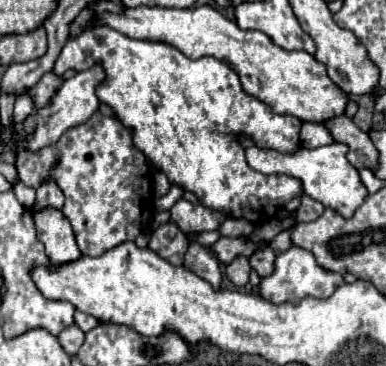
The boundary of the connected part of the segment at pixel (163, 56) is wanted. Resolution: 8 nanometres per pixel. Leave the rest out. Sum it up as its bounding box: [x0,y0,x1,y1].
[54,24,302,224]

